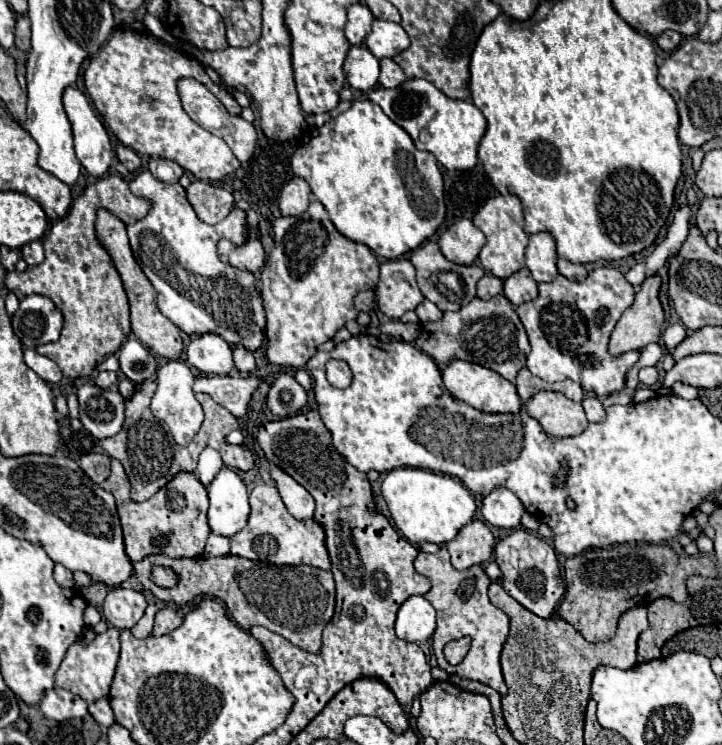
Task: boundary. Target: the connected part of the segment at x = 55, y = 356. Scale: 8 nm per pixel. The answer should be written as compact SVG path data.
M119 174L103 176L73 202L69 212L51 226L49 234L41 240L45 248L45 260L37 266L29 266L25 272L9 272L5 284L19 300L29 294L41 294L53 300L63 314L63 330L57 342L39 344L37 352L51 358L63 372L63 376L77 380L87 378L93 368L107 356L115 354L123 340L129 338L129 302L121 284L119 272L97 240L95 214L99 208L113 212L121 222L133 224L149 212L149 202L129 192L129 186Z

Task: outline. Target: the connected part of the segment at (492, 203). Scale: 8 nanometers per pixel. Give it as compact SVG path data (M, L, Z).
M517 196L489 198L489 204L483 204L479 208L473 222L487 236L487 244L481 250L479 260L489 274L505 280L513 272L517 272L525 266L523 254L527 248L527 234L523 232L523 206L521 206L521 200Z

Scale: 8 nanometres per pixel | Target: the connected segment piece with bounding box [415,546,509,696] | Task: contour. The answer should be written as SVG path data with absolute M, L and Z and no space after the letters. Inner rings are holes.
M441 546L441 550L437 554L427 554L427 552L419 552L419 556L415 558L415 570L417 574L429 578L431 588L427 594L423 594L436 610L436 629L432 636L433 638L433 652L437 656L437 664L441 670L445 670L447 674L457 674L461 678L469 678L469 680L477 680L481 684L491 686L493 690L497 690L501 696L505 696L507 692L507 684L503 680L501 674L501 664L499 664L499 654L501 648L505 644L507 632L509 632L509 618L505 616L505 612L501 612L499 608L495 608L489 602L487 596L487 586L489 586L489 578L485 572L457 572L451 562L449 562L449 554L445 550L445 546ZM465 578L475 578L475 590L469 596L469 600L461 600L457 596L457 588ZM463 636L471 636L472 643L467 654L467 658L471 660L463 660L457 666L451 666L443 660L443 646L451 640L463 638Z

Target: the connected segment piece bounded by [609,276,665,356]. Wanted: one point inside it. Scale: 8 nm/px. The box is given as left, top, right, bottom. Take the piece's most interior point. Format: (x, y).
(640, 325)

